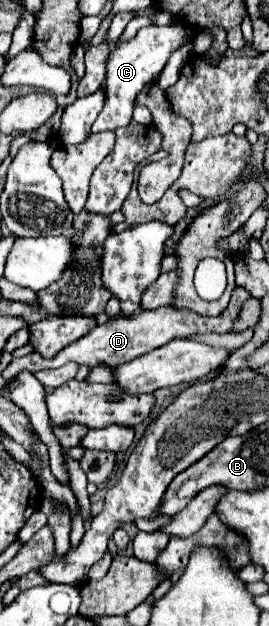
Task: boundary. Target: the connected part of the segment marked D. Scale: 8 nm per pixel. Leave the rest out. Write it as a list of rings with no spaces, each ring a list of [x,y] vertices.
[[[236,288],[230,300],[230,312],[222,312],[220,316],[200,316],[196,312],[190,310],[176,310],[172,306],[164,306],[158,310],[150,310],[150,312],[140,312],[134,314],[132,318],[118,318],[118,320],[108,320],[100,326],[96,326],[92,332],[88,332],[86,336],[82,336],[82,340],[72,342],[70,346],[62,348],[62,352],[58,352],[58,356],[54,356],[50,360],[50,368],[60,368],[66,362],[76,362],[76,364],[86,364],[88,368],[94,368],[98,364],[110,364],[110,366],[120,366],[130,362],[132,358],[142,356],[144,352],[152,352],[154,348],[160,348],[162,344],[168,344],[174,338],[184,338],[184,336],[192,336],[192,334],[206,334],[206,332],[230,332],[238,310],[242,306],[242,302],[250,298],[250,294],[246,294],[244,290]]]

